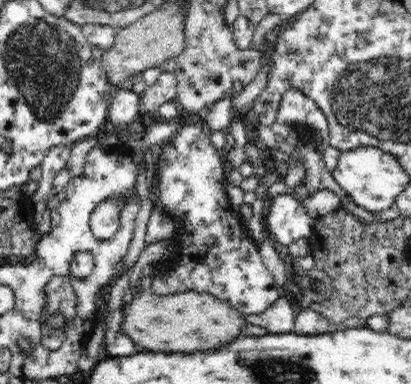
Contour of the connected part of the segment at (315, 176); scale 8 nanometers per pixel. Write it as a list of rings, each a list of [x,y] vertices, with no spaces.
[[[290,87],[280,100],[276,122],[271,126],[271,129],[276,135],[279,150],[296,158],[305,166],[303,182],[314,186],[318,191],[328,188],[334,194],[342,194],[342,187],[338,186],[338,183],[332,180],[328,174],[324,174],[325,162],[323,156],[324,152],[330,147],[330,131],[327,118],[314,100]]]

